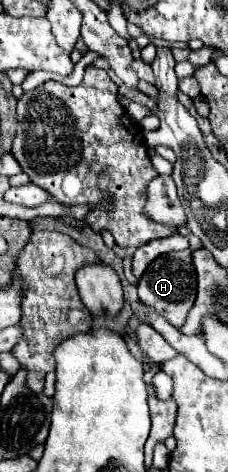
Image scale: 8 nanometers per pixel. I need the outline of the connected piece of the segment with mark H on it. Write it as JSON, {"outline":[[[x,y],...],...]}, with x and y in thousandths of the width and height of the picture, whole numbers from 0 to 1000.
{"outline":[[[759,532],[732,540],[689,544],[645,574],[627,578],[610,604],[610,633],[654,642],[697,667],[715,667],[741,684],[759,684],[759,693],[794,693],[811,684],[811,672],[829,663],[829,655],[846,650],[855,638],[855,612],[864,612],[864,591],[855,591],[855,574],[846,574],[846,553],[838,553],[838,532]]]}

